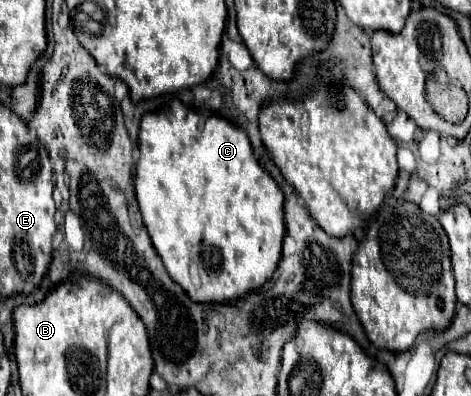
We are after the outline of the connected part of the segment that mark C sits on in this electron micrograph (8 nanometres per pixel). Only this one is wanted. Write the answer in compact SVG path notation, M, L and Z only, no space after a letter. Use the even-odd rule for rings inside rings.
M178 99L172 100L172 106L168 107L166 113L146 113L142 117L140 123L140 139L138 139L138 149L140 149L140 159L136 163L136 177L134 177L134 187L136 187L136 199L140 205L140 213L144 217L144 225L150 233L150 239L168 271L168 275L180 283L180 287L188 293L188 297L192 301L200 301L200 303L230 303L240 299L242 295L246 295L248 291L260 289L268 279L272 279L272 273L280 261L282 255L282 239L284 239L284 195L280 191L280 187L276 185L276 181L260 167L260 163L256 161L252 147L250 147L250 139L248 133L244 129L238 129L236 125L228 123L222 117L216 115L208 115L208 117L200 117L198 111L194 111L192 107L182 105ZM192 263L196 263L196 273L190 269Z

